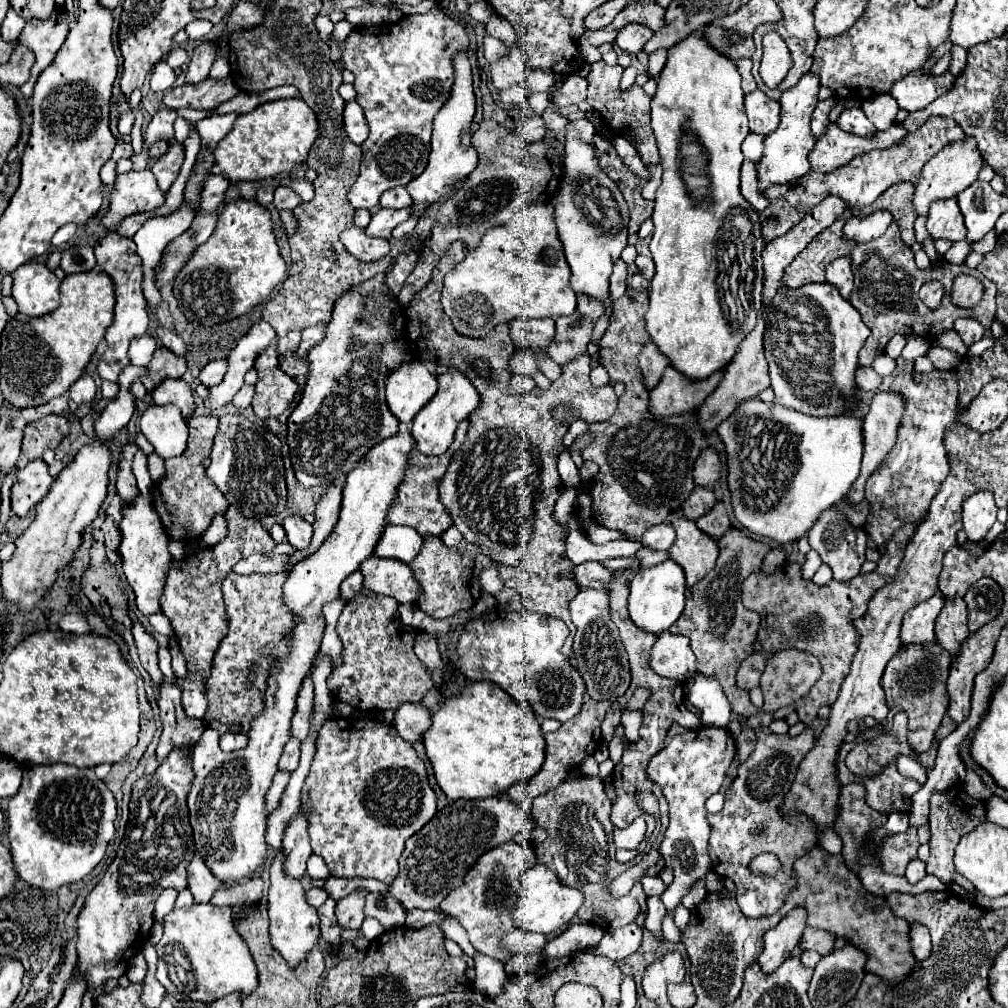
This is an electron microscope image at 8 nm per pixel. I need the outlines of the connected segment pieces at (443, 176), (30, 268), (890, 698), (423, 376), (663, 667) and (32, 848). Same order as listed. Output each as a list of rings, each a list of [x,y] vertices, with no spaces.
[[[466,50],[454,54],[454,86],[446,104],[434,116],[434,130],[432,130],[432,150],[428,158],[426,170],[414,178],[406,190],[412,196],[414,204],[436,204],[440,202],[454,186],[466,178],[478,164],[478,154],[472,146],[470,124],[474,118],[474,92],[472,92],[472,66],[468,62]]]
[[[26,262],[12,272],[12,296],[26,316],[42,316],[60,304],[60,280],[42,262]]]
[[[932,642],[926,646],[900,648],[884,670],[880,686],[886,692],[886,704],[890,710],[888,718],[900,710],[908,714],[908,744],[918,756],[930,748],[934,734],[940,728],[940,722],[948,710],[946,680],[950,672],[950,660],[952,656],[946,654],[946,650],[938,646],[938,642]]]
[[[404,362],[386,380],[386,402],[400,422],[410,422],[436,394],[438,382],[428,368],[418,362]]]
[[[662,632],[650,650],[650,668],[662,676],[676,682],[688,682],[694,678],[694,654],[686,636]]]
[[[68,764],[28,766],[24,770],[22,786],[10,798],[8,806],[8,838],[20,878],[48,892],[56,892],[64,884],[82,880],[104,858],[108,840],[112,840],[114,836],[114,820],[116,820],[114,794],[94,772],[84,772]]]

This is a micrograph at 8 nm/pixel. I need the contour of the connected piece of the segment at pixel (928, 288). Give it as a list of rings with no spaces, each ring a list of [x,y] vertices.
[[[926,282],[922,288],[920,288],[920,300],[930,306],[932,310],[940,306],[940,300],[944,296],[944,286],[940,282]]]

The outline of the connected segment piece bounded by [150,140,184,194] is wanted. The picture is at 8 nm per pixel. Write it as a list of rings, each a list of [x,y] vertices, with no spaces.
[[[176,140],[168,142],[168,152],[162,158],[154,160],[154,164],[152,164],[150,170],[156,176],[158,186],[160,186],[160,190],[164,194],[170,190],[170,186],[178,178],[182,162],[184,162],[184,150],[182,150],[182,144],[178,144]]]

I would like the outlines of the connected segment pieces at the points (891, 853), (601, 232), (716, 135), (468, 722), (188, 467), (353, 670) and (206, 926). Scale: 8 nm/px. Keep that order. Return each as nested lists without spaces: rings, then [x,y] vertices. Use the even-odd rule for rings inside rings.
[[[908,828],[904,834],[896,834],[884,840],[884,846],[880,850],[880,862],[882,868],[890,874],[904,876],[904,870],[910,860],[916,858],[920,842],[916,836],[916,828]]]
[[[564,158],[562,160],[564,174],[562,184],[558,186],[552,206],[554,206],[554,222],[558,228],[558,238],[564,246],[564,256],[572,268],[570,286],[576,294],[588,294],[604,302],[604,306],[610,306],[610,292],[608,292],[608,276],[612,274],[614,262],[620,258],[622,248],[626,246],[628,236],[628,206],[622,198],[622,192],[618,186],[602,172],[596,158]]]
[[[698,30],[694,34],[688,34],[682,42],[678,42],[674,48],[668,50],[668,60],[662,68],[662,74],[658,78],[658,90],[652,98],[652,130],[654,130],[654,138],[656,138],[656,146],[660,150],[660,166],[664,170],[662,174],[662,184],[658,186],[656,190],[656,206],[654,206],[654,214],[652,214],[652,222],[654,222],[654,234],[652,234],[652,240],[648,244],[650,248],[650,254],[652,254],[652,260],[656,264],[656,274],[650,282],[650,308],[648,312],[644,314],[644,320],[646,320],[646,332],[650,334],[652,342],[656,344],[656,348],[668,358],[670,366],[676,368],[678,372],[682,372],[690,382],[696,382],[696,380],[706,380],[710,378],[716,370],[720,368],[726,368],[736,352],[738,352],[738,346],[740,342],[746,338],[746,334],[756,326],[756,316],[758,316],[758,310],[762,308],[762,286],[764,286],[764,270],[762,270],[762,250],[764,250],[764,240],[762,240],[762,228],[760,228],[760,214],[742,198],[740,194],[740,166],[744,162],[744,156],[742,156],[742,150],[740,150],[740,144],[744,142],[744,138],[748,136],[748,118],[746,118],[746,112],[744,112],[744,92],[740,88],[740,72],[736,68],[736,62],[732,62],[730,58],[726,58],[724,54],[718,54],[718,50],[714,50],[714,46],[710,46],[710,42],[706,42],[704,38],[704,30]],[[690,128],[696,136],[696,142],[706,150],[706,178],[708,178],[708,194],[714,196],[714,208],[718,208],[716,214],[720,214],[720,220],[718,220],[718,230],[716,232],[708,232],[708,194],[706,198],[694,198],[688,184],[684,182],[684,174],[682,174],[682,154],[680,154],[680,138],[684,134],[684,130]]]
[[[470,682],[454,698],[444,698],[432,714],[432,724],[424,734],[426,756],[432,764],[434,776],[446,798],[450,800],[476,800],[506,792],[510,786],[524,778],[534,776],[544,762],[546,742],[540,732],[540,722],[532,710],[506,694],[494,682]]]
[[[190,416],[188,428],[190,438],[184,454],[168,458],[166,476],[152,486],[152,504],[160,516],[162,528],[170,540],[178,542],[200,538],[208,530],[212,518],[216,514],[226,514],[228,510],[224,494],[218,490],[218,486],[214,486],[214,482],[210,482],[210,478],[206,478],[202,468],[202,460],[210,454],[212,438],[218,432],[218,416]]]
[[[364,588],[354,600],[346,602],[338,618],[338,636],[342,640],[342,664],[328,676],[328,688],[336,700],[344,700],[362,712],[388,708],[396,710],[404,702],[420,702],[424,694],[434,686],[430,674],[426,674],[426,668],[422,666],[422,662],[418,662],[418,656],[412,650],[416,632],[402,624],[398,602],[394,598],[380,596]]]
[[[194,904],[192,908],[172,910],[164,918],[164,936],[156,944],[158,982],[174,1000],[210,1002],[224,994],[240,992],[242,998],[258,988],[258,968],[246,942],[234,928],[232,906]]]

